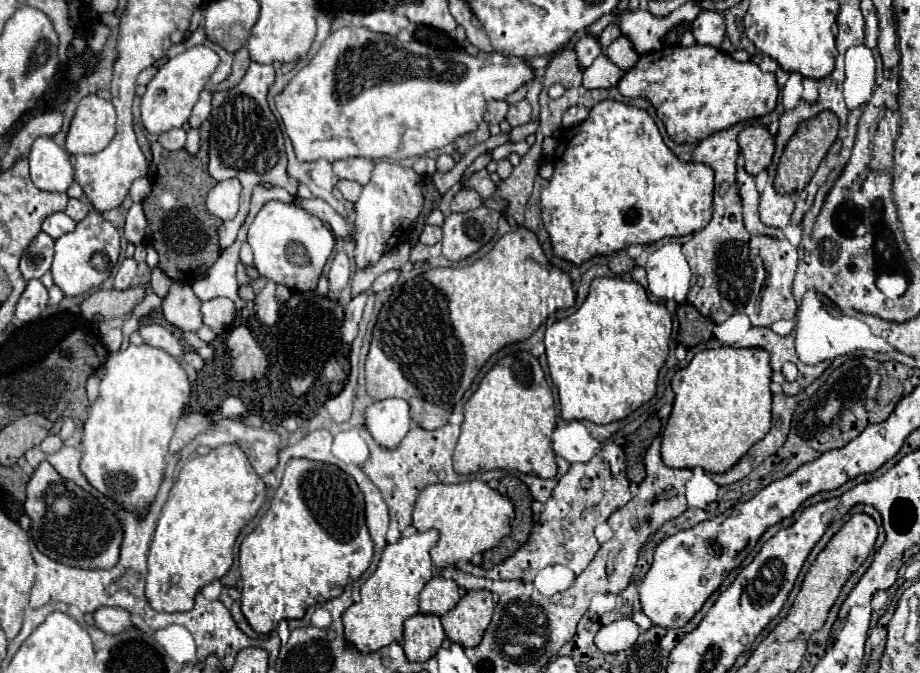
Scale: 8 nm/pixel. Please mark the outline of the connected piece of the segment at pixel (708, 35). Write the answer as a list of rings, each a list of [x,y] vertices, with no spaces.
[[[703,10],[695,18],[691,32],[693,32],[693,36],[695,36],[695,40],[699,44],[719,48],[723,38],[725,38],[725,20],[723,20],[723,16],[719,12]]]

